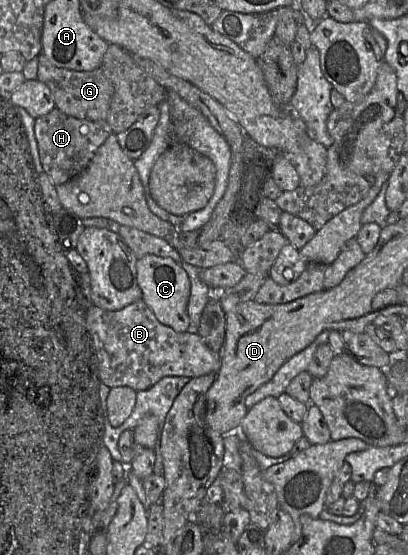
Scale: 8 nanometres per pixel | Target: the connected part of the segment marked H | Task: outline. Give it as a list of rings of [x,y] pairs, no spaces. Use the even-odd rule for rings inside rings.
[[[58,108],[35,119],[35,137],[41,166],[51,182],[58,186],[82,172],[98,148],[113,134],[107,121],[91,121],[66,115]]]

